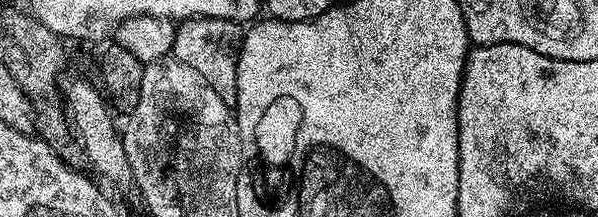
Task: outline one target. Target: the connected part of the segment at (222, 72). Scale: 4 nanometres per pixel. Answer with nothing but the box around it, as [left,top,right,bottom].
[171,17,242,106]

